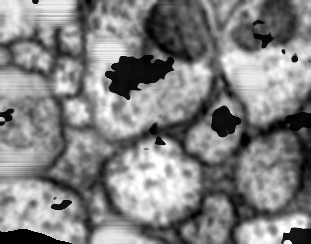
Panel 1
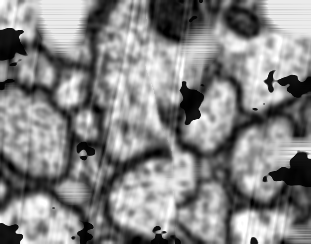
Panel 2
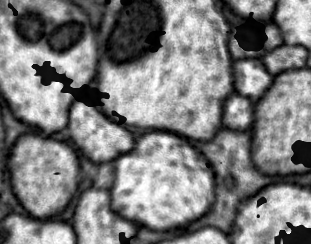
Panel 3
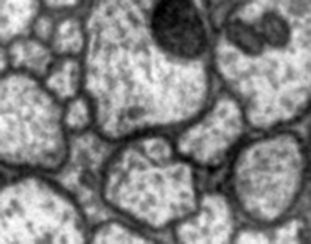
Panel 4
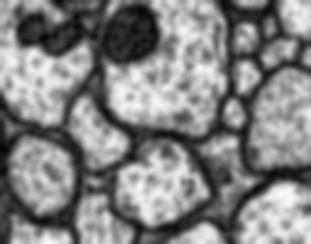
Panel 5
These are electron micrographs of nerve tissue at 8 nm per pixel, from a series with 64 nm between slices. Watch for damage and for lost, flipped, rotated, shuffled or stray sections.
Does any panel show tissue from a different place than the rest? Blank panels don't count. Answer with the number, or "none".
none

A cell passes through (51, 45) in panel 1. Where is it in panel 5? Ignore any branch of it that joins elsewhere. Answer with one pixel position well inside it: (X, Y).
(268, 27)

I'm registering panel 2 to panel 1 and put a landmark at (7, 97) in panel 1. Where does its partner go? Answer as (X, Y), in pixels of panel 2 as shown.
(11, 112)

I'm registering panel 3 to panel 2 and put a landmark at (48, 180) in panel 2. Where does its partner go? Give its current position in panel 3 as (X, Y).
(273, 175)

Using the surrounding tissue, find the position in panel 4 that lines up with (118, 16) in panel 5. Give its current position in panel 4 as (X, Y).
(190, 10)

